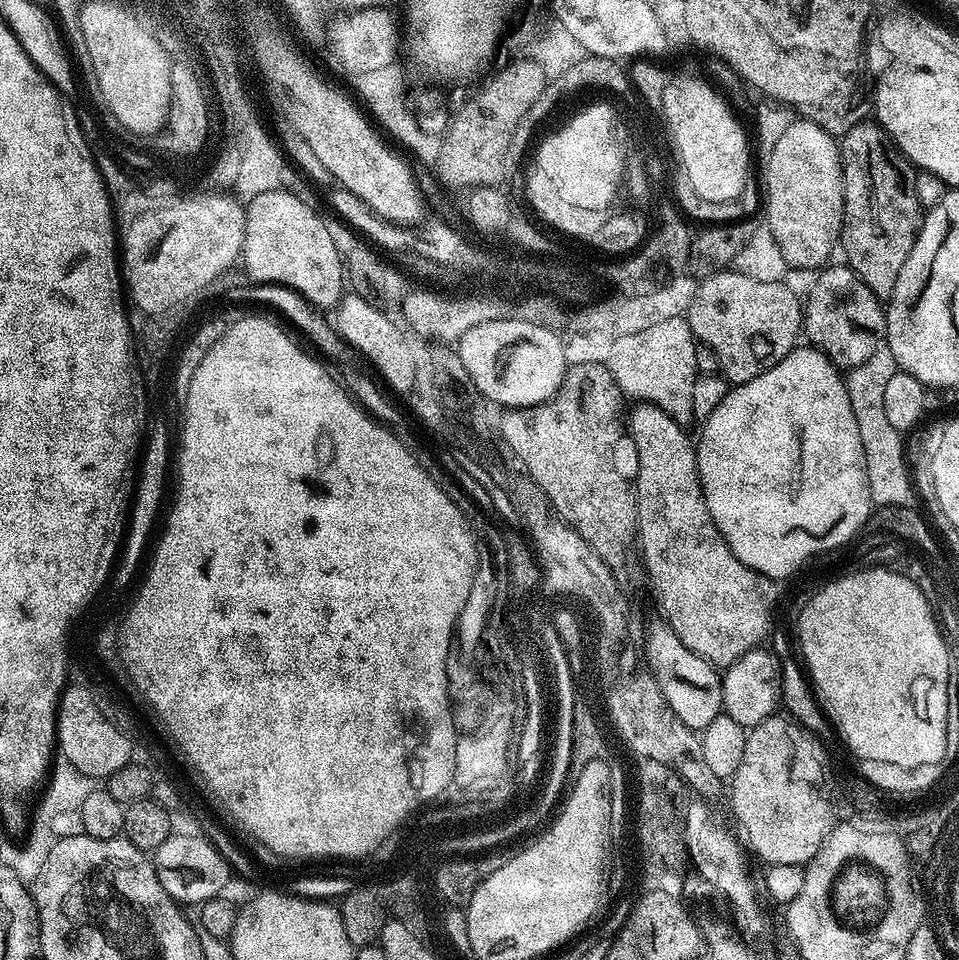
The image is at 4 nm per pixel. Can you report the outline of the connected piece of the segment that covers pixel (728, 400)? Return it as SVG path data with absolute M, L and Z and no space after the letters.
M797 346L793 348L782 362L770 366L758 378L750 378L750 382L729 387L726 398L718 402L718 407L710 418L703 421L700 440L695 441L696 461L700 485L706 498L706 506L710 510L710 518L714 518L714 526L722 534L722 538L734 550L737 558L750 570L763 576L769 576L774 581L783 582L791 572L796 572L811 556L819 552L828 552L831 548L840 548L847 540L856 536L860 527L869 523L869 517L874 512L868 475L866 474L866 458L862 450L862 434L858 434L858 422L854 419L854 410L850 410L850 394L845 377L841 369L837 368L825 352L811 346Z

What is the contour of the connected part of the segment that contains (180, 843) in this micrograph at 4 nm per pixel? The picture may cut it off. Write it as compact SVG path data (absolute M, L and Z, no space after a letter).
M170 835L166 838L166 842L162 842L162 846L156 848L154 853L158 882L162 882L166 894L170 894L173 900L184 906L187 904L199 906L205 900L221 895L228 884L228 874L230 875L229 864L224 860L222 854L206 835L197 835Z

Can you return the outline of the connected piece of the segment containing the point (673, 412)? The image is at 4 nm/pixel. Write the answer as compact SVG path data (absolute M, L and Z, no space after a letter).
M684 316L671 319L664 317L662 322L655 323L654 326L637 328L631 335L618 338L611 347L606 367L625 397L634 396L636 400L658 406L663 412L670 414L670 418L674 418L674 422L678 422L682 426L693 423L694 337Z

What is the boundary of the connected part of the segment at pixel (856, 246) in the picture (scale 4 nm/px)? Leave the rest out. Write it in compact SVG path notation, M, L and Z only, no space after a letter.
M858 122L854 127L843 136L839 141L840 145L840 165L844 168L844 231L842 233L842 252L844 248L844 256L847 267L854 270L854 274L858 274L858 278L862 278L862 282L866 282L866 286L870 286L870 290L875 294L881 302L886 302L894 294L894 282L898 282L898 274L902 271L902 265L906 263L906 258L910 258L910 250L914 250L914 242L920 233L922 223L922 209L918 202L918 193L914 191L914 178L917 169L913 167L910 161L904 156L903 152L888 139L888 133L875 122Z

